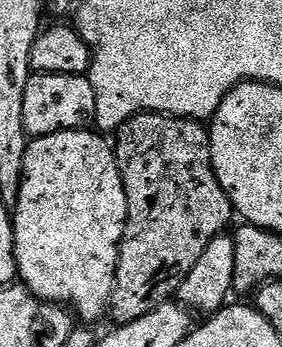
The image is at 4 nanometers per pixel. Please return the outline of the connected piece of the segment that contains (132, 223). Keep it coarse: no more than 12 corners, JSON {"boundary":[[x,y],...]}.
{"boundary":[[202,122],[116,130],[127,223],[107,313],[172,302],[235,214]]}

